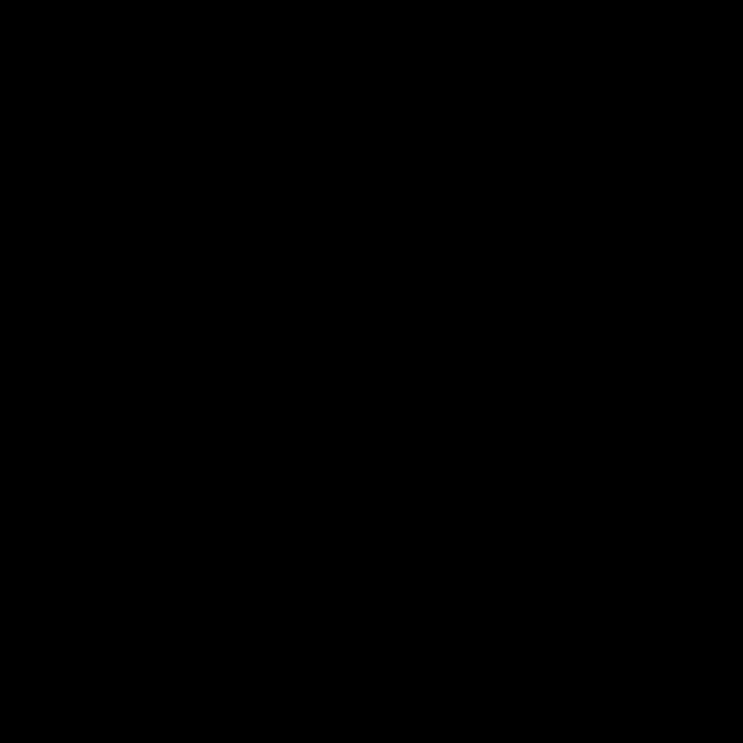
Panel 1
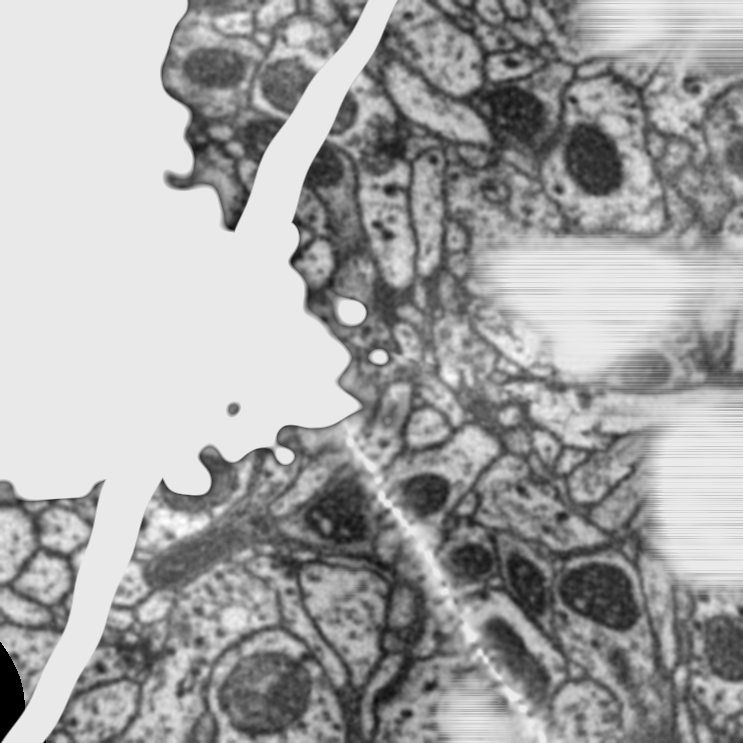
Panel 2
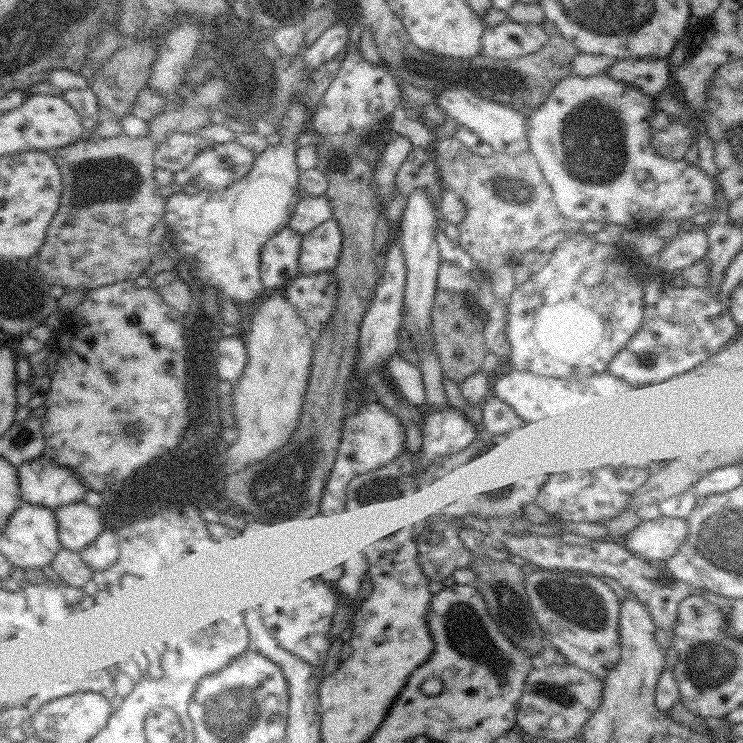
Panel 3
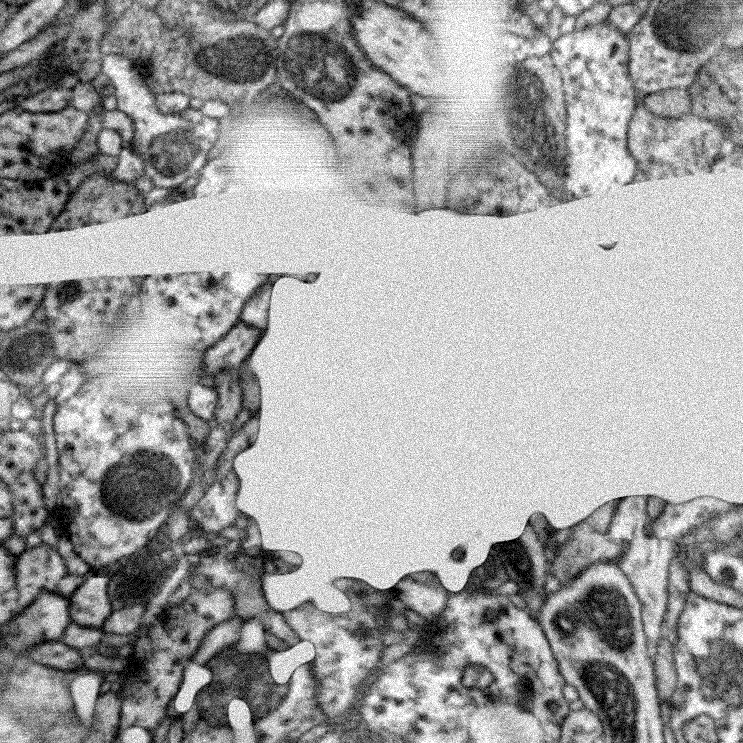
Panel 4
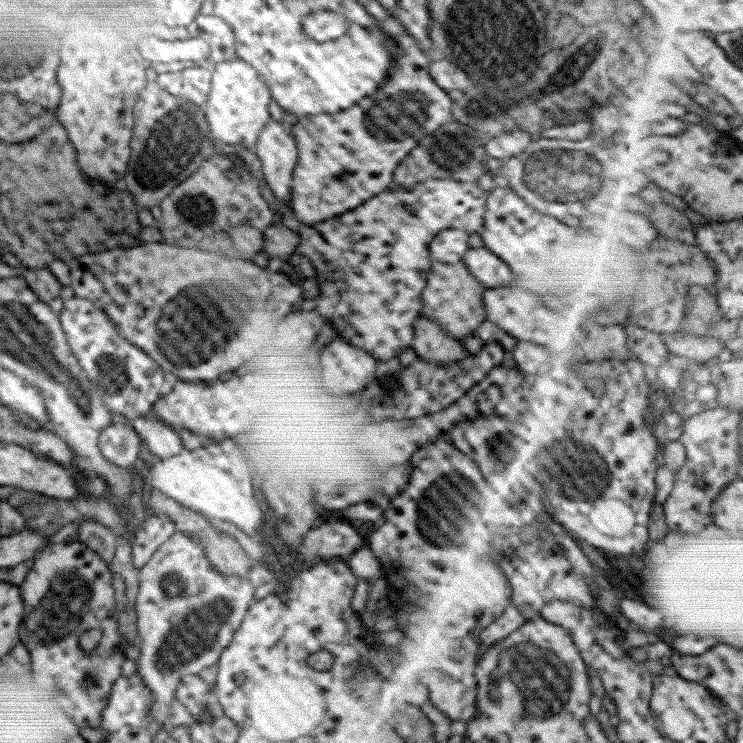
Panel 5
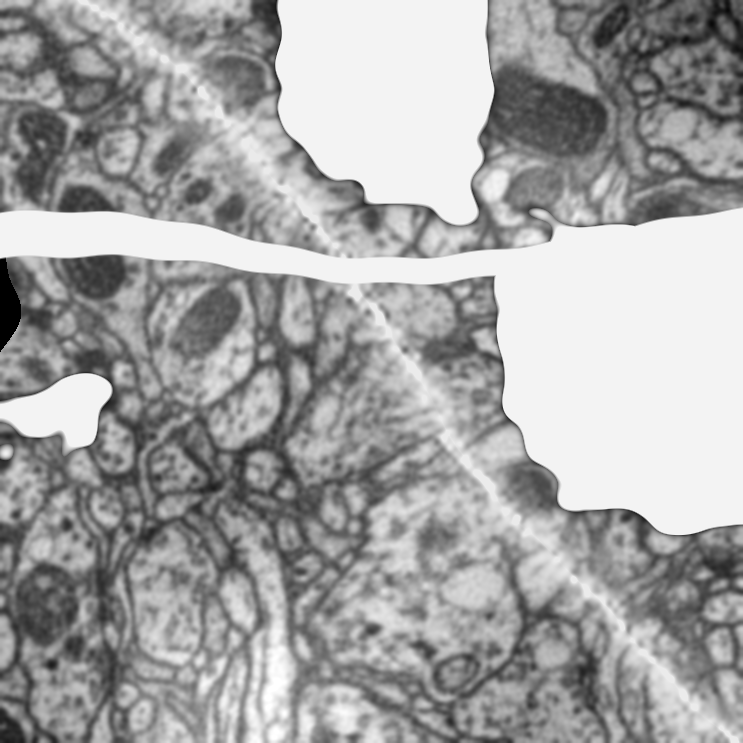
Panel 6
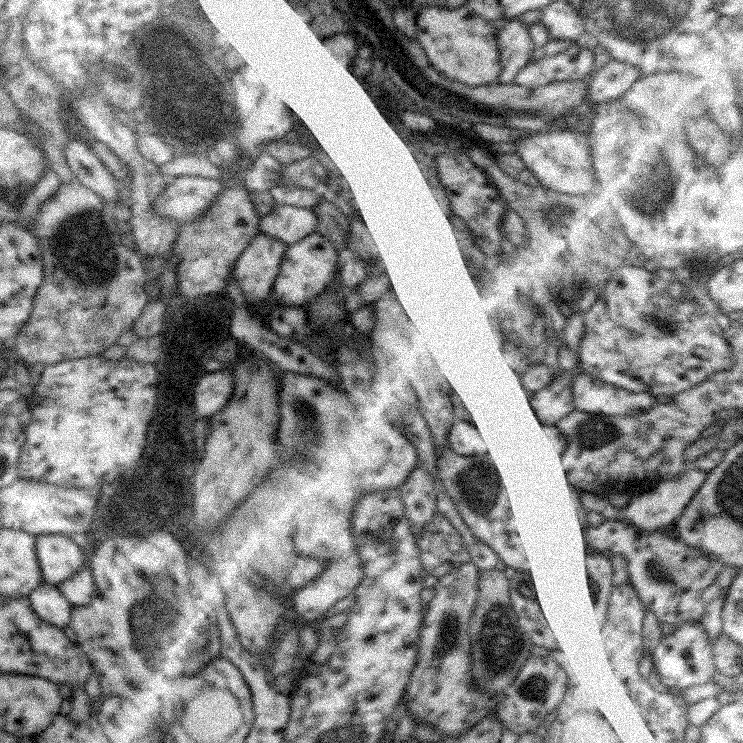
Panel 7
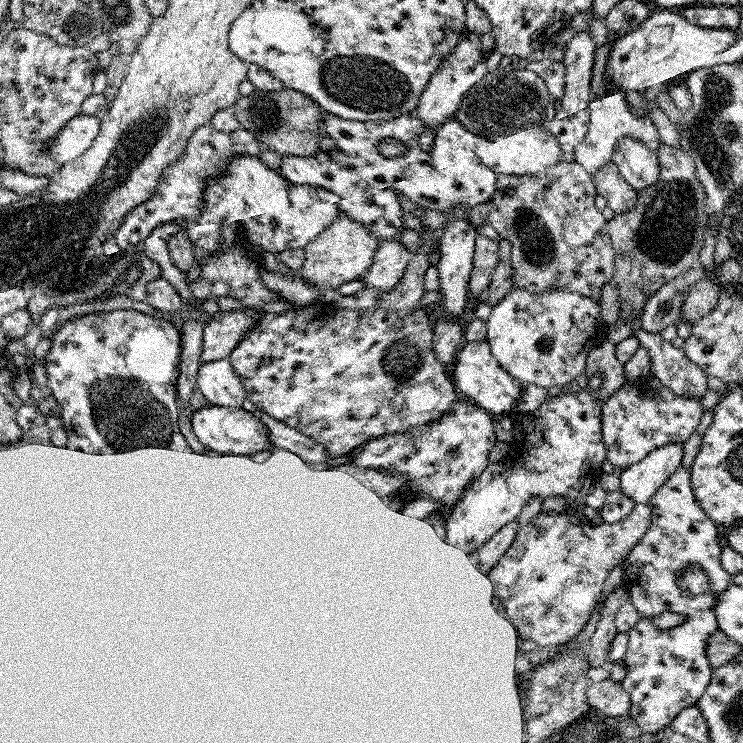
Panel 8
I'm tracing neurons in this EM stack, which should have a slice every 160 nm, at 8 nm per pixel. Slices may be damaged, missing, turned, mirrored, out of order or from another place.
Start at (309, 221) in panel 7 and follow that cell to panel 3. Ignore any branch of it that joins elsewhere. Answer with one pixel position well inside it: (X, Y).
(313, 211)

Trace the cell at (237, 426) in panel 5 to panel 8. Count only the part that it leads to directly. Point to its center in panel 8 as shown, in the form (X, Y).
(478, 372)

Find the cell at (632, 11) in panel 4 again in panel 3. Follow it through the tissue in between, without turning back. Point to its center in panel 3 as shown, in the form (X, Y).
(652, 76)

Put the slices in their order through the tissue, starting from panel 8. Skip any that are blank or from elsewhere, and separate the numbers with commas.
8, 6, 5, 4, 2, 3, 7

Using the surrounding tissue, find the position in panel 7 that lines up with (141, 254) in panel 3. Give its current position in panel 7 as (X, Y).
(117, 319)

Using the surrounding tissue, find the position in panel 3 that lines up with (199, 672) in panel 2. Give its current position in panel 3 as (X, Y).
(167, 690)

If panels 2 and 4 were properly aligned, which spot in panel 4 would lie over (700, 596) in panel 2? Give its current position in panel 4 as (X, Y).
(692, 631)

